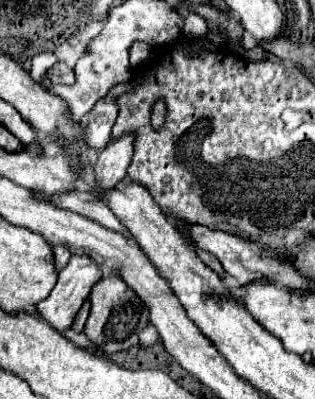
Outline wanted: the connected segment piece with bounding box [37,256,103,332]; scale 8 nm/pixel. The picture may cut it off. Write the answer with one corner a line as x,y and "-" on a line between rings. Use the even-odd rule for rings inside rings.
73,256
71,262
59,272
51,294
37,306
37,312
43,314
55,330
67,330
73,324
73,316
87,300
91,288
101,278
101,268
89,256

